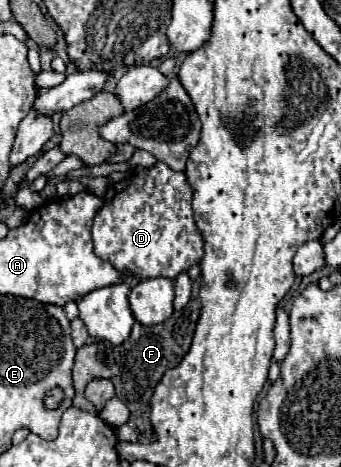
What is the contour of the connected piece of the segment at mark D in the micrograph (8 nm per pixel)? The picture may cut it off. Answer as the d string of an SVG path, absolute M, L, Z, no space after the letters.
M163 162L111 184L105 192L103 208L93 220L95 254L111 262L123 276L131 274L137 280L163 276L173 280L203 256L203 238L193 220L191 194L185 174L173 172Z

